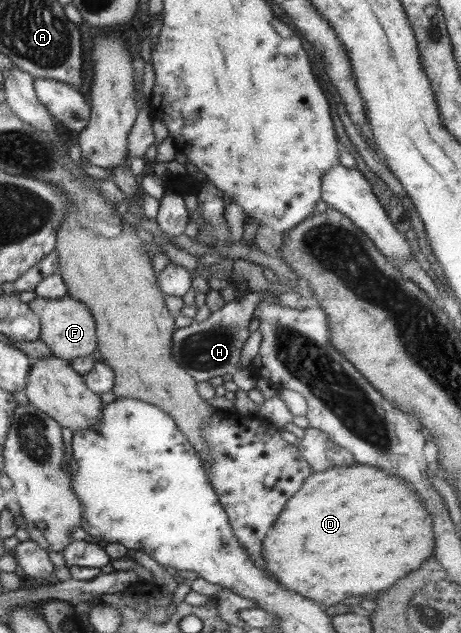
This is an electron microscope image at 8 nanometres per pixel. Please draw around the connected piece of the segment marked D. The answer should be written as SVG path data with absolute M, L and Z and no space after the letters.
M355 463L313 472L263 537L267 570L288 589L325 607L391 588L435 550L433 520L399 478Z

